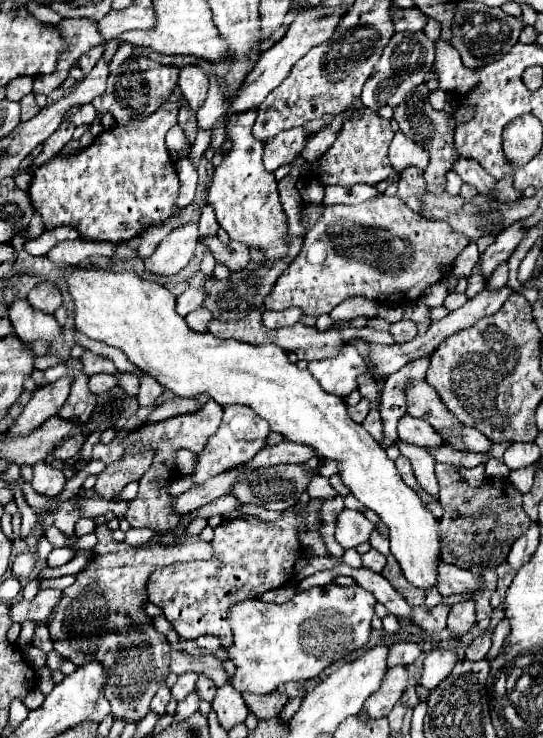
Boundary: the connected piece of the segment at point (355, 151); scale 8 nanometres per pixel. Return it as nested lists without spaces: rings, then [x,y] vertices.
[[[354,101],[346,113],[350,117],[344,121],[334,145],[320,157],[318,161],[318,183],[322,187],[326,185],[376,185],[378,181],[388,179],[394,173],[394,167],[388,161],[388,145],[394,137],[394,131],[390,129],[390,121],[382,119],[376,111],[366,109],[360,105],[362,101]]]

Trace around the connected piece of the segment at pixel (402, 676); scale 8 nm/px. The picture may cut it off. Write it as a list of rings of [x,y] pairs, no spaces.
[[[392,667],[388,671],[382,687],[366,701],[366,705],[362,709],[374,719],[386,717],[392,711],[392,707],[396,705],[396,701],[404,695],[406,687],[408,687],[408,669]]]

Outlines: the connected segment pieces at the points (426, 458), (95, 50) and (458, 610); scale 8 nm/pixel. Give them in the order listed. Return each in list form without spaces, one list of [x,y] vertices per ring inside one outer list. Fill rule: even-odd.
[[[398,439],[398,449],[404,457],[410,459],[412,463],[412,469],[414,469],[414,475],[416,475],[416,481],[420,483],[420,487],[438,501],[438,481],[436,481],[436,475],[434,475],[434,465],[436,461],[432,459],[432,455],[424,449],[424,447],[418,447],[418,445],[408,445],[404,441]]]
[[[96,45],[96,47],[92,47],[88,53],[84,53],[84,55],[78,59],[78,67],[82,69],[84,75],[88,75],[88,73],[92,71],[92,65],[102,57],[102,53],[104,53],[104,45]]]
[[[460,601],[456,605],[450,607],[448,613],[448,627],[456,633],[456,635],[464,635],[466,631],[470,631],[470,627],[476,623],[474,617],[474,601]]]

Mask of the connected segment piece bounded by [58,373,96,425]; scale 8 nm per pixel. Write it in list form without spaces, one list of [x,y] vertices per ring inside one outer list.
[[[74,373],[72,381],[72,391],[58,411],[58,415],[66,421],[74,421],[76,425],[84,425],[96,405],[96,395],[88,391],[88,375],[84,373]]]

